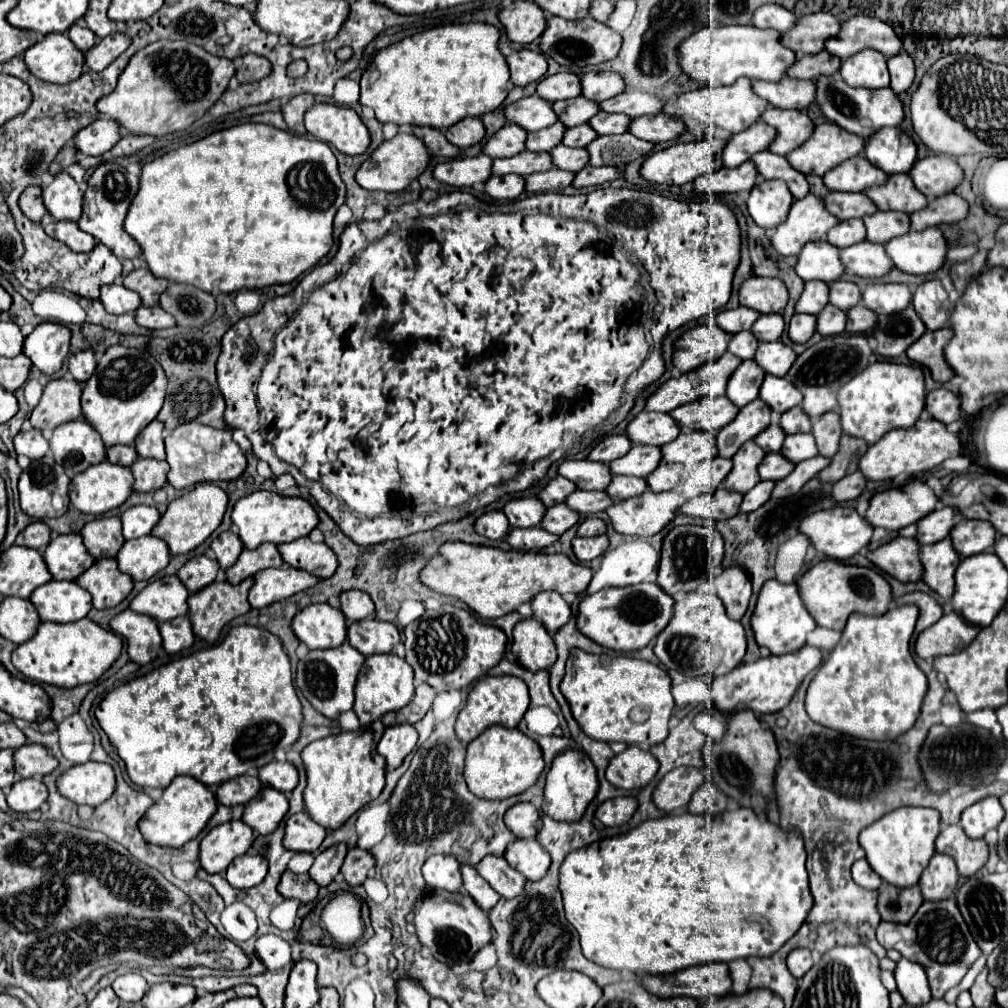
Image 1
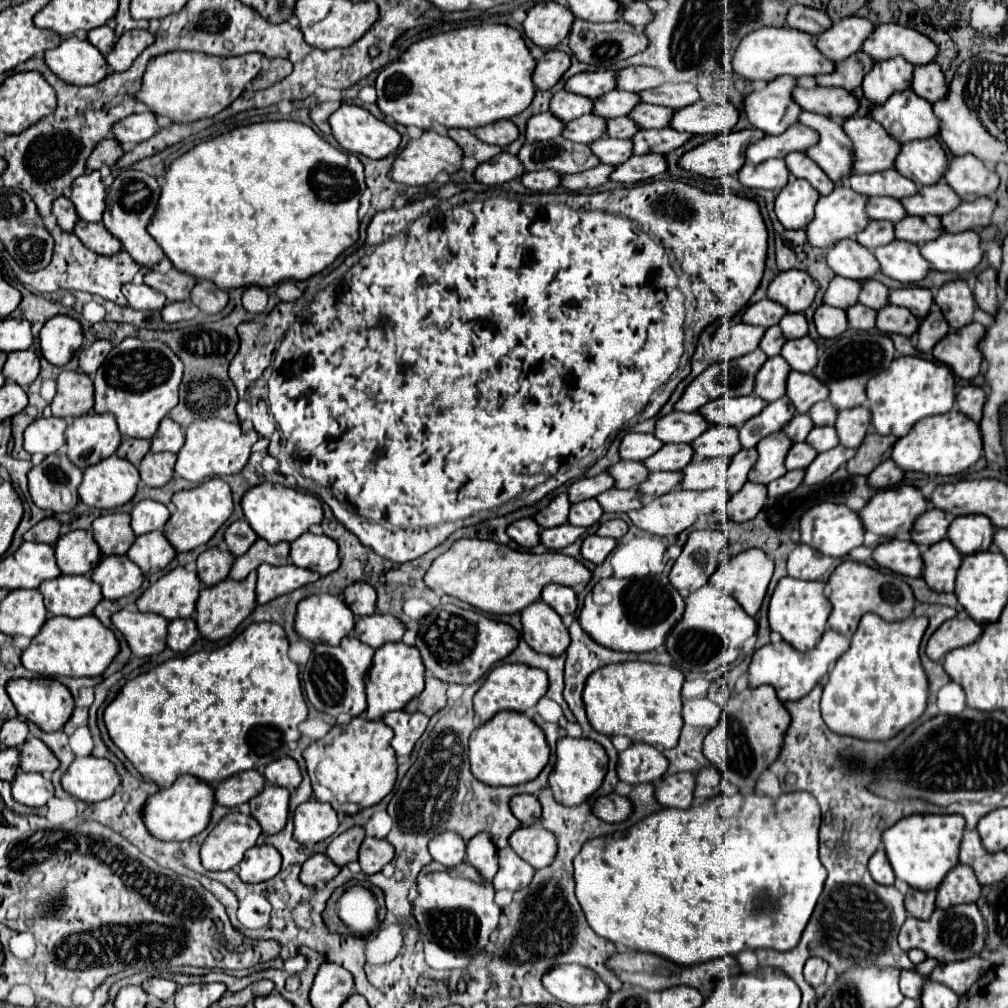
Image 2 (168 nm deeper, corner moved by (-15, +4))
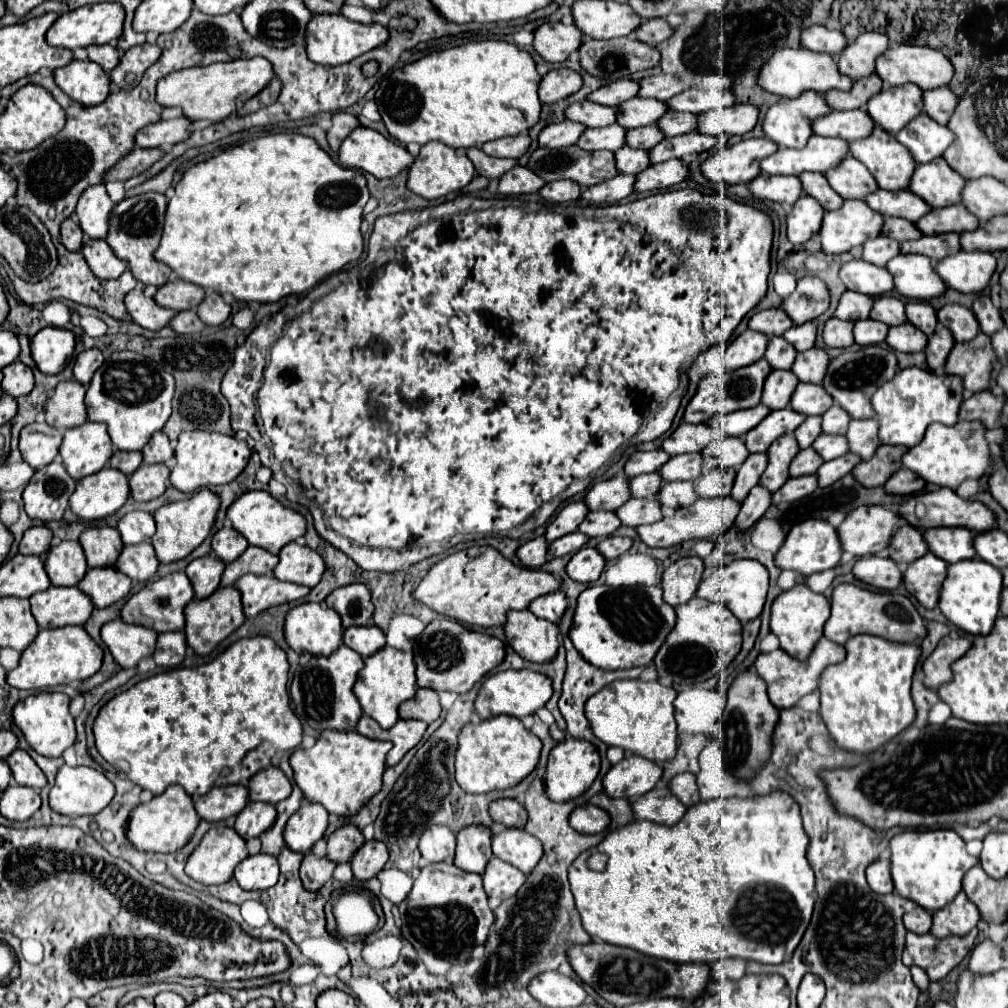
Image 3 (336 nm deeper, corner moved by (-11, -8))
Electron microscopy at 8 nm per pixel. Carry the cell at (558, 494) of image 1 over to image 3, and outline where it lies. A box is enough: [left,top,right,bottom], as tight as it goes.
[584,478,628,510]

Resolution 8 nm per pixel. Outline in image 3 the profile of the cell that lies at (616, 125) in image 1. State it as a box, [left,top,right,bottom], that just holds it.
[656,110,696,138]

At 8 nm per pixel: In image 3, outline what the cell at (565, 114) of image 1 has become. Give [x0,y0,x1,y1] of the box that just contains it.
[616,98,668,128]

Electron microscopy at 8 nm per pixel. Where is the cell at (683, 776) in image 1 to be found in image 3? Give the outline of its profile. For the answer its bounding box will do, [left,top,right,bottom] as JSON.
[632,786,686,826]

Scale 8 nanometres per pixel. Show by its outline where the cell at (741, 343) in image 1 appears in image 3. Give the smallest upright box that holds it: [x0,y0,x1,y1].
[764,336,796,370]

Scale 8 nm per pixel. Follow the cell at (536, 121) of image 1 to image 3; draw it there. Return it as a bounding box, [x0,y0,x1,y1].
[564,102,616,126]

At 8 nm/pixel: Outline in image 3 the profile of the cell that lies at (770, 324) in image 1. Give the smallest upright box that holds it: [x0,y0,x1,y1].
[784,322,816,352]

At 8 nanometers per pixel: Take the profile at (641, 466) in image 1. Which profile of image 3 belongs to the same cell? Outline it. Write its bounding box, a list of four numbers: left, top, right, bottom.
[658,454,703,482]

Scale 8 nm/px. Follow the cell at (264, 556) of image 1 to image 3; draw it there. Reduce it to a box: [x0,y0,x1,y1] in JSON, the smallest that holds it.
[220,546,278,586]

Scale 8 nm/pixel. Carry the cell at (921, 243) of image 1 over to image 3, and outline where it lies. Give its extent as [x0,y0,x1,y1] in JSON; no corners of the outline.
[934,252,996,292]

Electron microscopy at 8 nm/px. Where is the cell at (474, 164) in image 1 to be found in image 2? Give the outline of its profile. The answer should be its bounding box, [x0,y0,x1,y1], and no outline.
[474,152,524,186]

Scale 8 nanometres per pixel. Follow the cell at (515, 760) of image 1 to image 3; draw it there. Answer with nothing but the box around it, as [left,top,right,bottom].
[456,716,542,794]

